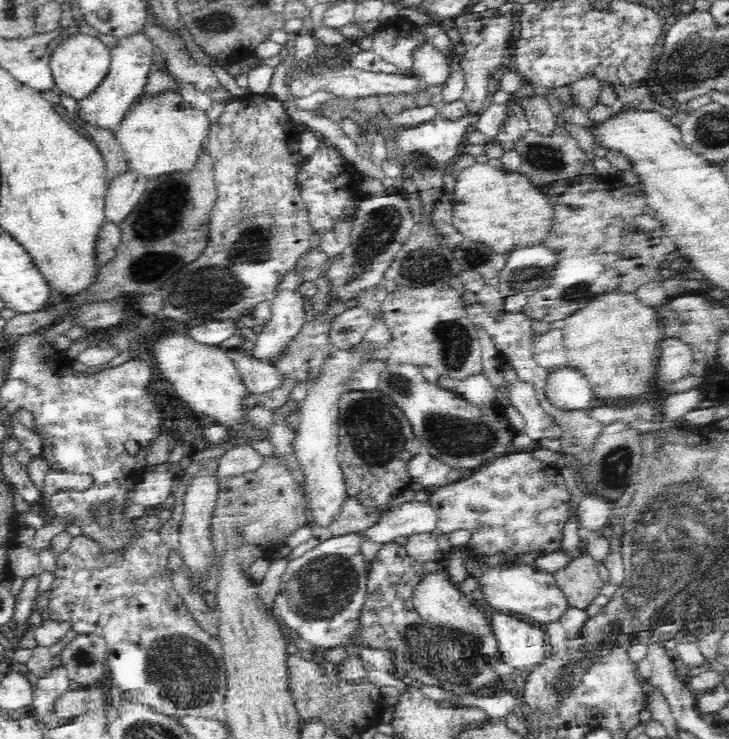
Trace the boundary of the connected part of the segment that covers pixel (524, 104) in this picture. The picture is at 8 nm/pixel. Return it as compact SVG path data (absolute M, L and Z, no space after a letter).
M533 95L530 98L521 98L518 105L524 109L524 117L528 119L530 131L547 135L556 128L557 118L550 110L550 103L545 96Z

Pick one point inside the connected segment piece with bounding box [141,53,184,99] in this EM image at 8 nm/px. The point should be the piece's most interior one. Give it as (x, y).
(161, 80)

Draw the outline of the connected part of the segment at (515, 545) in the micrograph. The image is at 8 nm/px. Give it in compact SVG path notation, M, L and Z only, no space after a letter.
M515 450L499 455L480 465L472 474L434 490L428 502L437 515L437 528L444 534L463 529L470 531L471 538L464 549L484 556L502 553L505 561L558 551L562 542L562 532L568 522L571 494L560 469L534 459L531 453Z

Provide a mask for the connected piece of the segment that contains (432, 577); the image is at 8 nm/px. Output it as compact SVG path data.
M445 572L425 574L424 578L418 582L418 586L414 587L411 601L413 602L416 612L418 612L428 624L442 625L454 629L455 631L472 635L472 637L481 644L479 650L485 654L487 662L491 664L490 666L494 668L498 675L504 674L502 678L508 678L510 674L512 674L512 676L515 675L515 670L513 670L511 666L504 665L504 662L502 662L502 656L500 656L498 647L496 647L496 638L493 637L493 632L491 632L490 620L484 616L484 612L470 603L469 597L450 580Z

